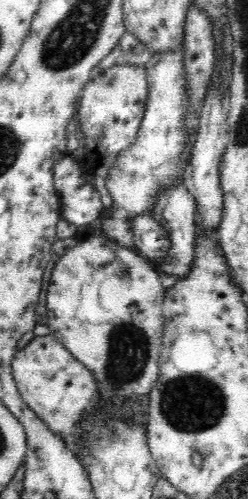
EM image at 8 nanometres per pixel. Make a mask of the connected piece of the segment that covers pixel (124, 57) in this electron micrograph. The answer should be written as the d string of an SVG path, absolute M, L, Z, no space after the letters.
M126 31L119 40L117 46L115 46L105 58L102 59L101 63L95 67L95 72L92 73L93 76L96 73L101 73L105 71L105 69L109 69L109 67L115 67L120 65L132 65L132 66L144 66L146 63L153 57L155 53L151 52L147 46L141 40L137 39L137 37L133 36L133 34L129 31Z

